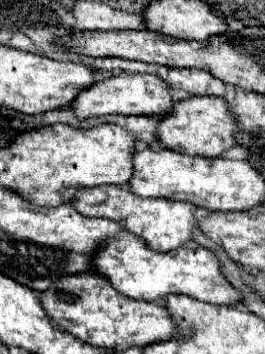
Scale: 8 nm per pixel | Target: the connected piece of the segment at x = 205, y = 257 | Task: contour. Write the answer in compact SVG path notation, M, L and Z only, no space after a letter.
M121 231L121 235L115 235L111 243L105 243L105 247L99 249L93 261L97 273L107 277L119 293L133 299L161 303L161 299L173 293L183 293L215 305L237 305L243 299L243 293L225 277L219 257L205 247L181 247L169 253L157 253L143 241L143 237Z

